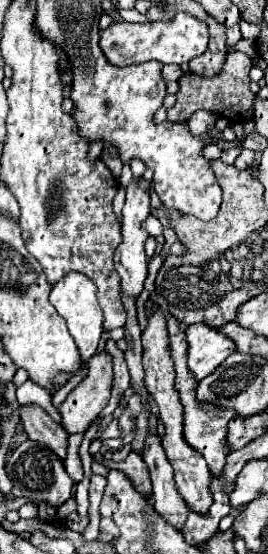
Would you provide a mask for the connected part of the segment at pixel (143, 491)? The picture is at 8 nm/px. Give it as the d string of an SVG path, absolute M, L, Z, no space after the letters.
M131 452L123 462L119 462L119 464L113 464L113 462L105 462L109 468L119 468L119 470L123 470L129 478L131 478L131 482L135 484L135 488L137 488L137 492L141 494L141 496L145 496L145 498L151 498L151 480L149 480L149 472L147 472L147 468L145 468L145 462L143 462L143 458L137 454L137 452Z

